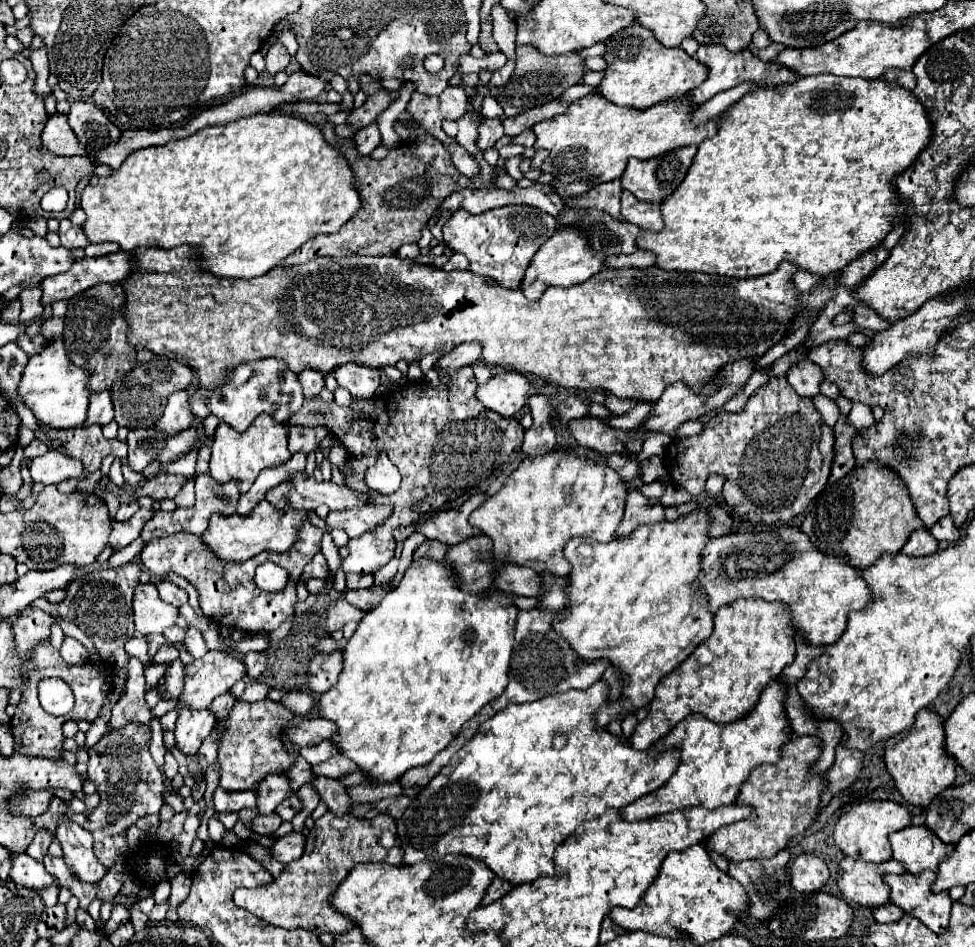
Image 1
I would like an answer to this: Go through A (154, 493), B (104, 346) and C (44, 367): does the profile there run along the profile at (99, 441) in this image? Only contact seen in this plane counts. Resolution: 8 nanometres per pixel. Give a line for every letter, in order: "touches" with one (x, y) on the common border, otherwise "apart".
A: apart
B: apart
C: touches (62, 429)

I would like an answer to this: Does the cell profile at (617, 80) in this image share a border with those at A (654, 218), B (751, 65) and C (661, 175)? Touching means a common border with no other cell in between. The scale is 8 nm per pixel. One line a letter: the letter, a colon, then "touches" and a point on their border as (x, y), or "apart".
A: apart
B: touches (705, 74)
C: apart

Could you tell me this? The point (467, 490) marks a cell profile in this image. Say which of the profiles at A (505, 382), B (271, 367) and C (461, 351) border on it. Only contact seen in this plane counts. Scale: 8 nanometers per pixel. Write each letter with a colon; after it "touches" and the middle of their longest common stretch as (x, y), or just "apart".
A: touches (491, 409)
B: touches (296, 412)
C: touches (454, 371)

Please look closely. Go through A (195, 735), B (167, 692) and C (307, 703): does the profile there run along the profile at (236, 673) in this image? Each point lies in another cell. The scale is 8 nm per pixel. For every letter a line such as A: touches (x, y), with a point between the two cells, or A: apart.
A: touches (193, 708)
B: touches (183, 682)
C: apart

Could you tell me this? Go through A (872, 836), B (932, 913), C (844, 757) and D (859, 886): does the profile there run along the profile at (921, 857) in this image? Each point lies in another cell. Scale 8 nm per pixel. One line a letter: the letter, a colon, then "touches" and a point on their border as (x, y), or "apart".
A: touches (889, 841)
B: touches (920, 871)
C: apart
D: touches (900, 863)

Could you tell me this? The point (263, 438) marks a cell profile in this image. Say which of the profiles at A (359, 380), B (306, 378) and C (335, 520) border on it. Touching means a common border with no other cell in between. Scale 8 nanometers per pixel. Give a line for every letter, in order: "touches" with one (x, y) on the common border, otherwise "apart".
A: apart
B: apart
C: apart

